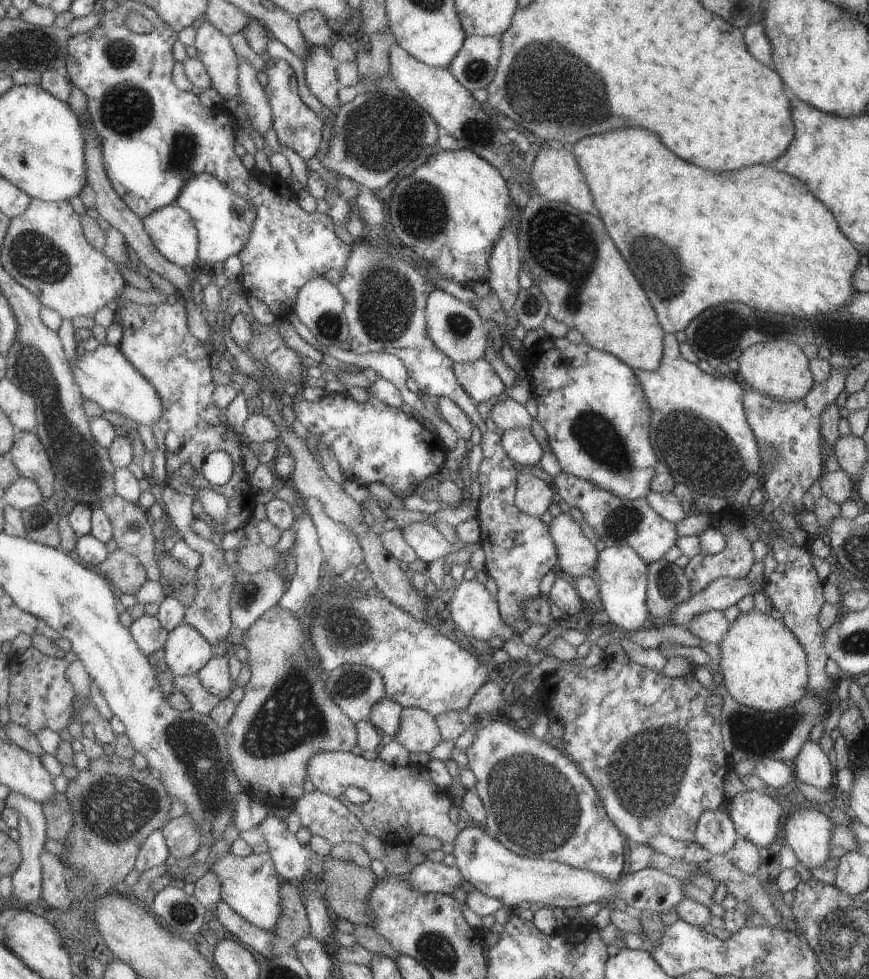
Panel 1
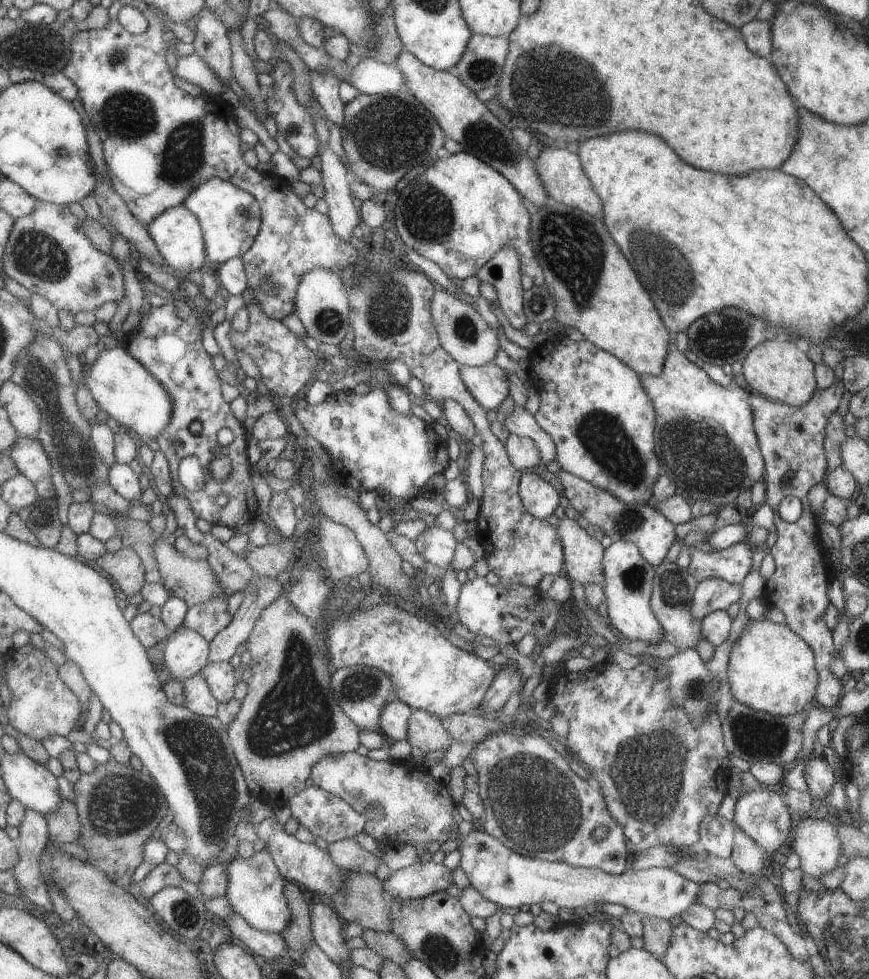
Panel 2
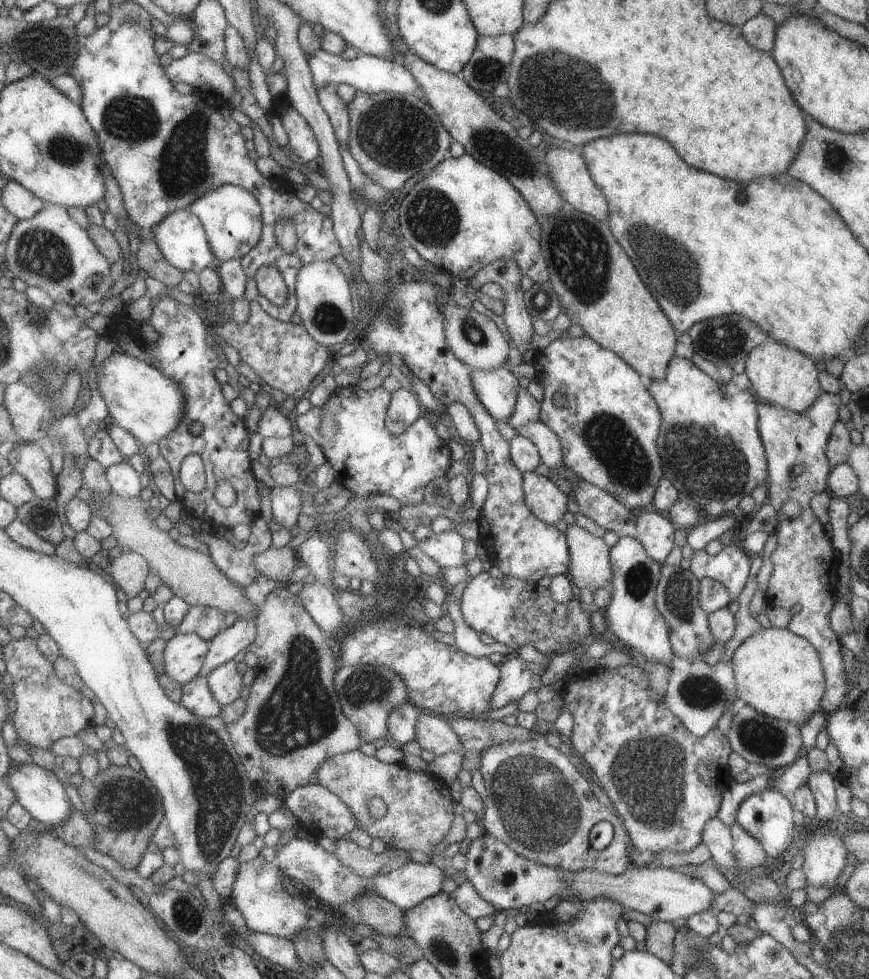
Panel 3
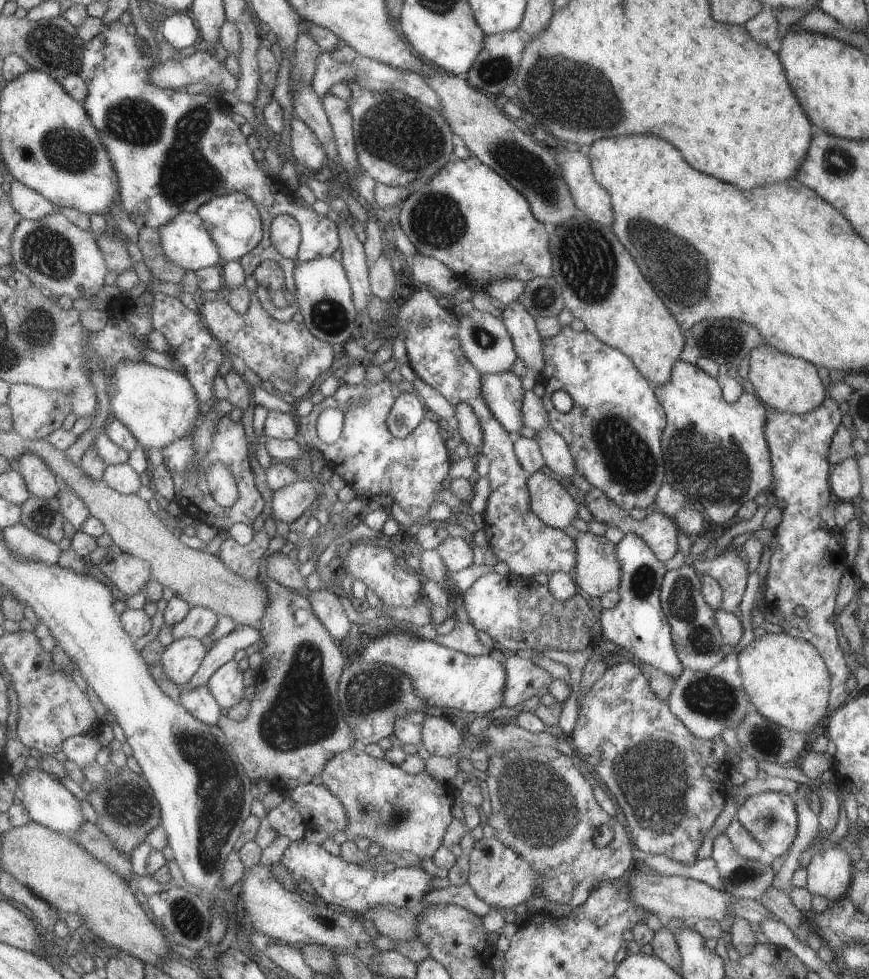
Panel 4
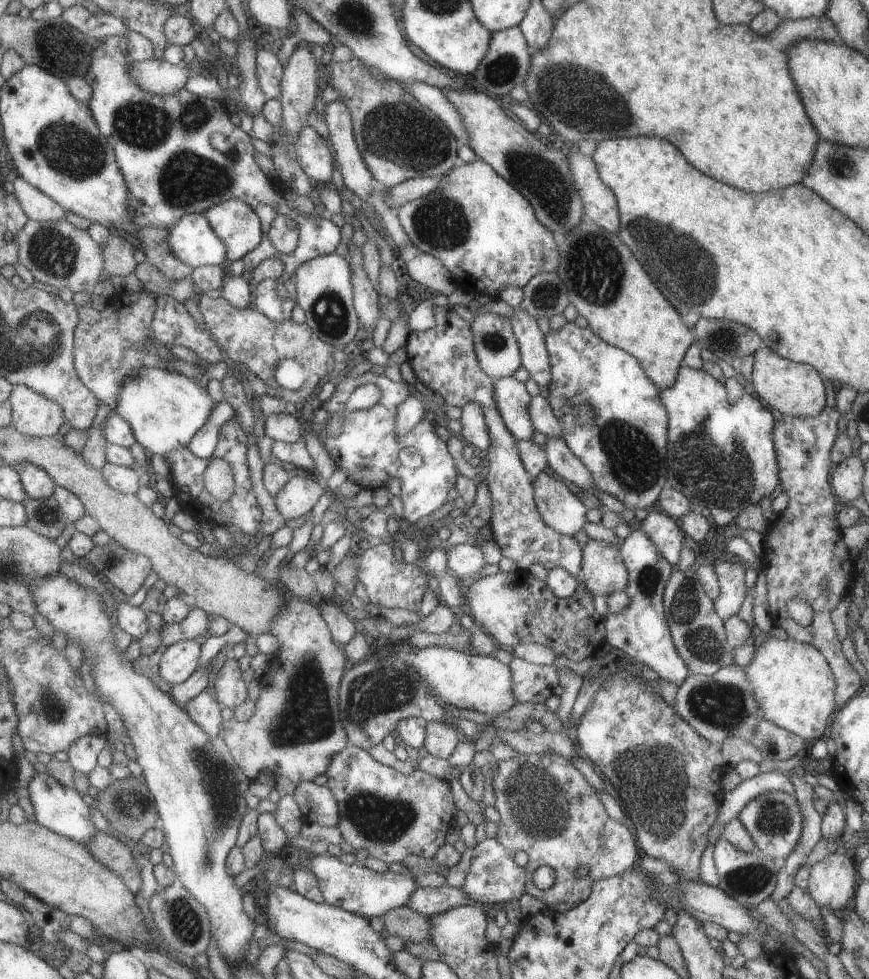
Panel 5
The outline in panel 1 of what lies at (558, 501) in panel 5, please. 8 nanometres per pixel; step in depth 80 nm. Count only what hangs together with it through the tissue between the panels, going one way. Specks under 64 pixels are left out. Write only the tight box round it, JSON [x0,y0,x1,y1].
[514,469,553,517]

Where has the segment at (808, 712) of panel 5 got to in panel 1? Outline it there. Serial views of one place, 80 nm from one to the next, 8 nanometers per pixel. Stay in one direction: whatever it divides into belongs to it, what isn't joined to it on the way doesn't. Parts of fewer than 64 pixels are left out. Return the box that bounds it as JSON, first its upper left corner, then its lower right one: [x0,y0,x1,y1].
[718,609,809,711]

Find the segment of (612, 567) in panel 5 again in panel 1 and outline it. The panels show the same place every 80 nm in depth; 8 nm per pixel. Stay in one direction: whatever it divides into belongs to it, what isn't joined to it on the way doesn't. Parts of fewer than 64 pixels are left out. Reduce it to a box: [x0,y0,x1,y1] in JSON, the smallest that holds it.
[548,512,597,584]

